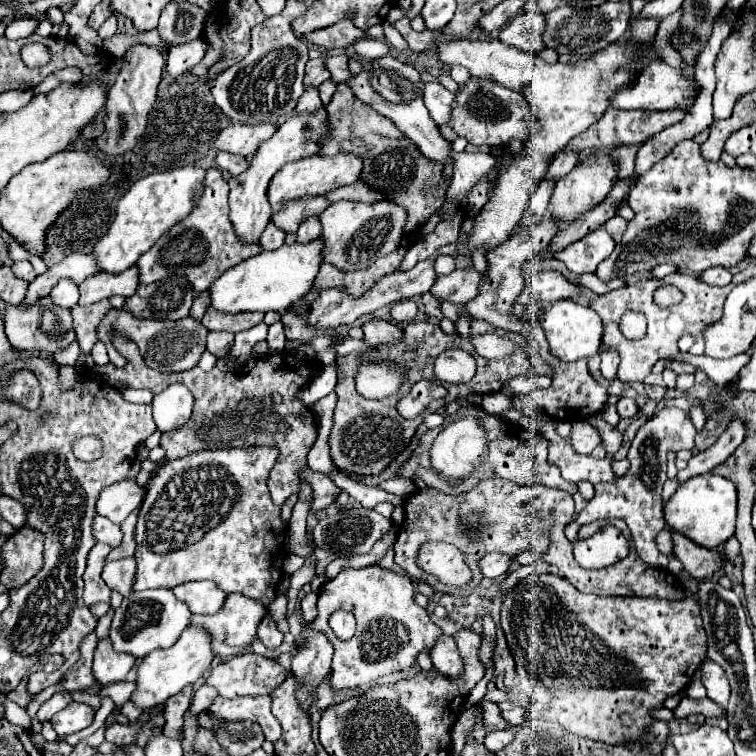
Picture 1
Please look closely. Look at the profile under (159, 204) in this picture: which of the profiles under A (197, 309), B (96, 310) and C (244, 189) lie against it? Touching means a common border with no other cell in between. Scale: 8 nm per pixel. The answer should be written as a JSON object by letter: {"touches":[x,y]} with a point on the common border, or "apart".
{"A":"apart","B":"apart","C":"apart"}

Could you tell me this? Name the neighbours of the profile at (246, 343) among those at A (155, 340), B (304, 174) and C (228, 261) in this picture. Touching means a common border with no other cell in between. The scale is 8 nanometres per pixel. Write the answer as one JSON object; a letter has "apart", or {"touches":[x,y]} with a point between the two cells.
{"A":"apart","B":"apart","C":"apart"}

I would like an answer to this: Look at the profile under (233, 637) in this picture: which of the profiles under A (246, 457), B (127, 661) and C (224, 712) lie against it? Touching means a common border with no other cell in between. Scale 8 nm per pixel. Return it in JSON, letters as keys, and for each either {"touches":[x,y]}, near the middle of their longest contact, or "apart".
{"A":{"touches":[249,598]},"B":"apart","C":"apart"}

